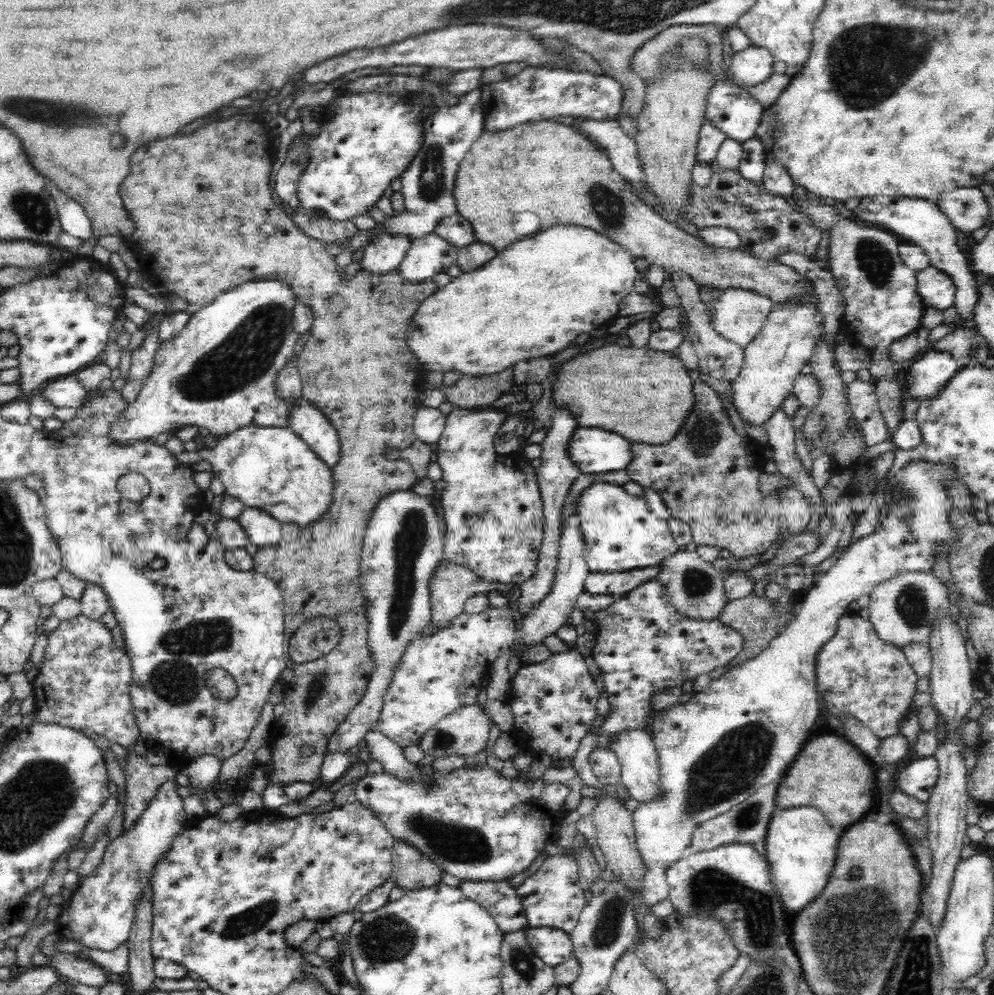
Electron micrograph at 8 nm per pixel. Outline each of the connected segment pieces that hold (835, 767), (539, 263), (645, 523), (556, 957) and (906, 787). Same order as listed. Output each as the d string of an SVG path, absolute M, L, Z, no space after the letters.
M838 731L816 736L804 742L796 760L788 766L778 784L775 805L780 809L798 806L816 806L822 810L828 823L835 829L845 830L859 822L868 812L879 810L878 788L874 786L878 766L871 763L857 747Z
M552 226L544 232L534 234L532 238L524 238L516 244L512 244L508 250L499 252L488 260L484 266L480 266L473 271L466 271L459 276L451 277L446 286L438 287L435 294L422 302L407 331L407 344L412 354L415 354L422 369L429 372L461 372L463 375L481 376L492 375L503 372L508 368L524 360L536 359L541 357L552 357L564 347L573 342L581 334L589 334L592 330L610 326L616 318L620 317L620 304L626 296L633 291L634 280L640 275L634 267L634 258L623 246L615 243L612 239L604 235L582 228L582 226Z
M597 482L585 488L579 500L576 514L585 542L584 558L591 573L622 573L659 565L679 550L666 521L652 514L643 496L632 496L615 484Z
M551 927L524 930L524 939L532 953L550 966L558 966L573 956L573 942L569 933Z
M934 755L913 760L898 772L898 786L907 796L927 802L939 778L939 762Z

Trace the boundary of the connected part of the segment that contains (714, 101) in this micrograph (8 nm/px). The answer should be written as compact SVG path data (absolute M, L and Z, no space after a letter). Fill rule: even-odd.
M734 82L715 83L708 96L707 106L704 108L704 120L716 125L726 137L747 145L751 138L755 138L756 128L764 109L756 99Z

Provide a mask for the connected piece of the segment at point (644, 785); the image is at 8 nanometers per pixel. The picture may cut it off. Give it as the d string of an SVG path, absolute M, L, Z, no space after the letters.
M643 730L621 731L617 738L609 743L608 749L616 753L619 758L622 767L620 784L628 789L630 797L639 804L652 800L658 794L658 788L661 787L661 784L659 757L651 735Z

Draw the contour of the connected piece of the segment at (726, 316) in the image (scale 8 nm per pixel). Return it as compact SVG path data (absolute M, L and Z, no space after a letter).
M740 287L722 288L722 293L719 297L719 300L711 307L712 329L725 340L736 344L742 349L746 348L761 332L768 314L771 314L773 303L767 297Z

